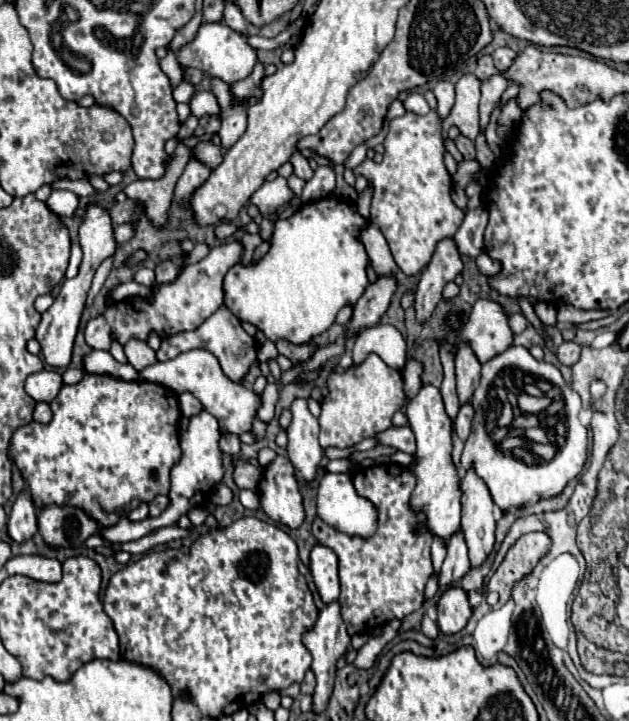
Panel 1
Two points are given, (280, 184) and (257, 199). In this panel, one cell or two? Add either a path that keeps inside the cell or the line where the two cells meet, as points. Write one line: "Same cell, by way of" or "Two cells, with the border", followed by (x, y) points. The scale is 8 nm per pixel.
Same cell, by way of (269, 196)

